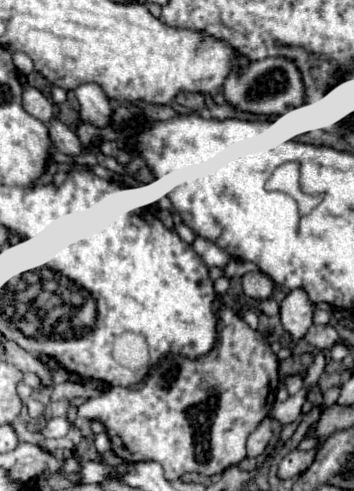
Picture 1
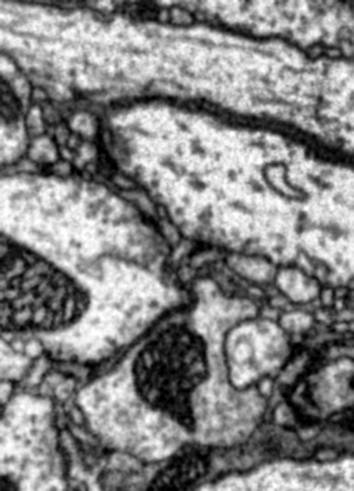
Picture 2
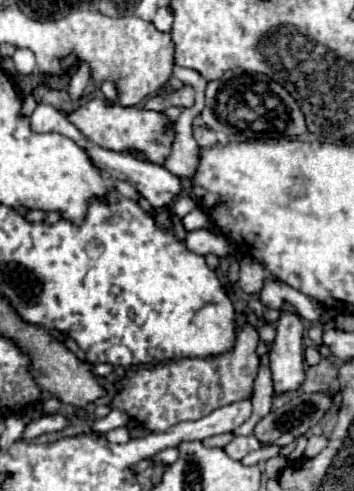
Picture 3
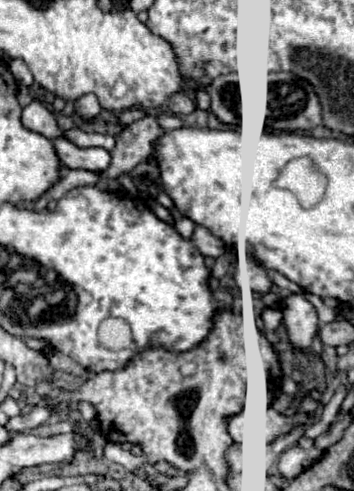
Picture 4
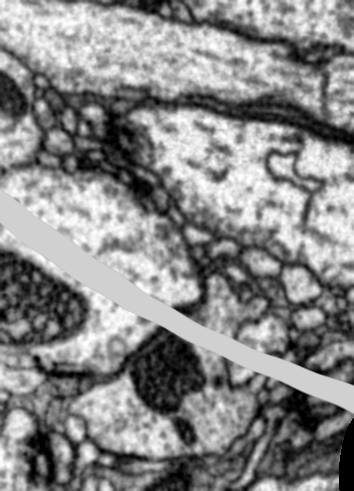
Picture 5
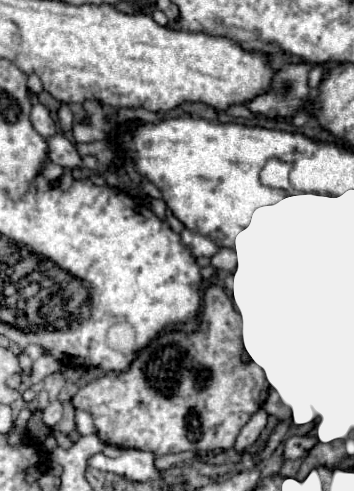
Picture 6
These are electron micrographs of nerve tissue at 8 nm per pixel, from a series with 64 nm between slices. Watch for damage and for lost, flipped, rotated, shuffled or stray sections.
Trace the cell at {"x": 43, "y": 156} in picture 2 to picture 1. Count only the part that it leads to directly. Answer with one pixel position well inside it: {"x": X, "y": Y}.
{"x": 65, "y": 139}

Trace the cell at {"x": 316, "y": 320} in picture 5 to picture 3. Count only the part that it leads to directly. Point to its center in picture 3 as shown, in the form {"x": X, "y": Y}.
{"x": 346, "y": 346}

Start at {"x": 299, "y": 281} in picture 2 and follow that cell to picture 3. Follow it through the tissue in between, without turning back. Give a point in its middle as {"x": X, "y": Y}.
{"x": 287, "y": 353}

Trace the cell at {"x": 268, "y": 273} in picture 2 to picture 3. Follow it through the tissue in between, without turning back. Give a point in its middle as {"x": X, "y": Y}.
{"x": 253, "y": 274}

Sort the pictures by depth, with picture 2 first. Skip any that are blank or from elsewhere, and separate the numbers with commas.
2, 5, 6, 1, 4, 3

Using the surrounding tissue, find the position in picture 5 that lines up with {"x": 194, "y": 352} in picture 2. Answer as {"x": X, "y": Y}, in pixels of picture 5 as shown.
{"x": 189, "y": 359}

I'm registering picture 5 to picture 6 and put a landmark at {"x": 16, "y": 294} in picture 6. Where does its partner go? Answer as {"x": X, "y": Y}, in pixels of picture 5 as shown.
{"x": 9, "y": 305}

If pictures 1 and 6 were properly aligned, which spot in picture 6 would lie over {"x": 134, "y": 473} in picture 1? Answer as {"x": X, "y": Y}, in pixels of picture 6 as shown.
{"x": 126, "y": 457}

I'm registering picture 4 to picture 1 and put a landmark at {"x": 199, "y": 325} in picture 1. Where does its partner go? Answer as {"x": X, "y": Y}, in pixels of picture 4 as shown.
{"x": 186, "y": 311}

